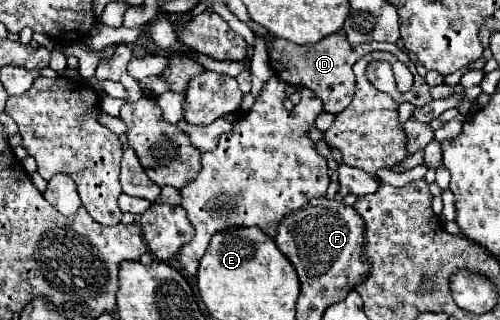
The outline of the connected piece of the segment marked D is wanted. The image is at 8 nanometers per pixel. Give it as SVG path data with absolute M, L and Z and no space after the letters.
M337 30L335 34L323 38L321 42L317 44L311 44L311 46L299 46L299 44L293 44L289 40L281 40L281 38L275 38L275 44L273 48L269 48L269 58L271 58L271 66L277 74L277 78L281 78L283 82L287 84L297 84L297 86L307 86L311 88L321 100L323 100L323 108L329 110L331 114L339 114L341 110L345 110L353 98L353 88L355 88L355 74L351 70L351 66L363 58L365 54L373 52L373 50L387 50L387 52L395 52L395 56L407 64L407 68L411 70L411 74L415 76L415 84L409 92L401 93L393 92L393 100L398 104L403 102L411 102L413 106L425 106L429 104L433 98L431 98L431 86L425 82L425 78L421 78L415 70L415 64L409 60L409 56L402 50L399 50L395 44L379 44L379 42L369 42L369 44L361 44L361 46L351 46L345 38L345 32L343 30Z

